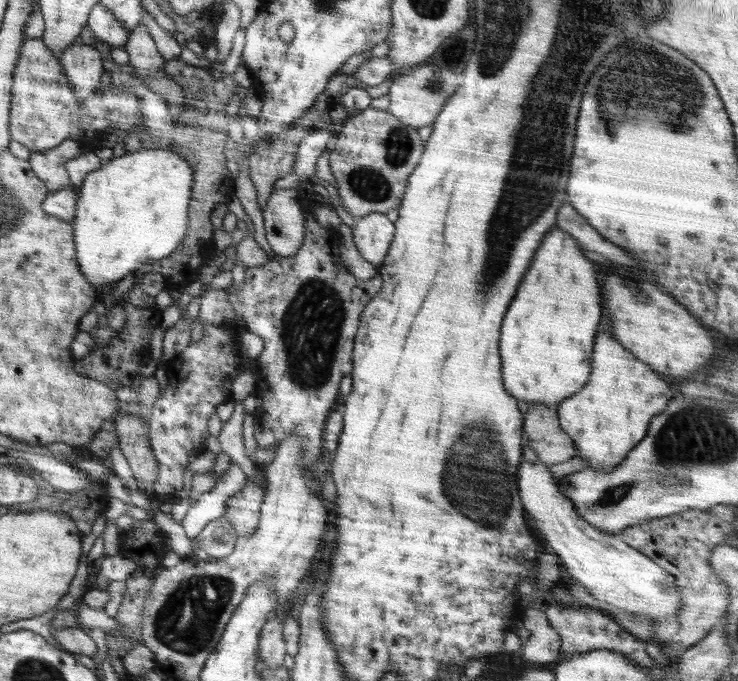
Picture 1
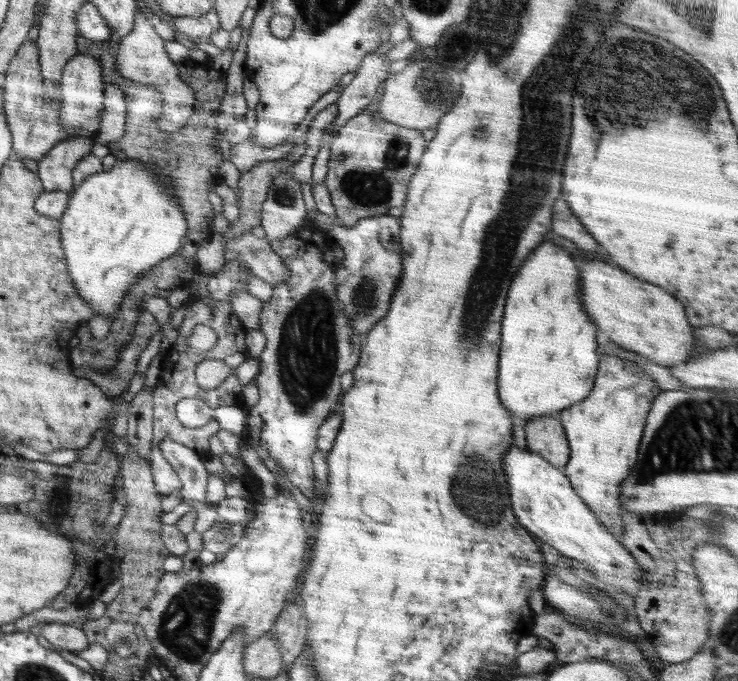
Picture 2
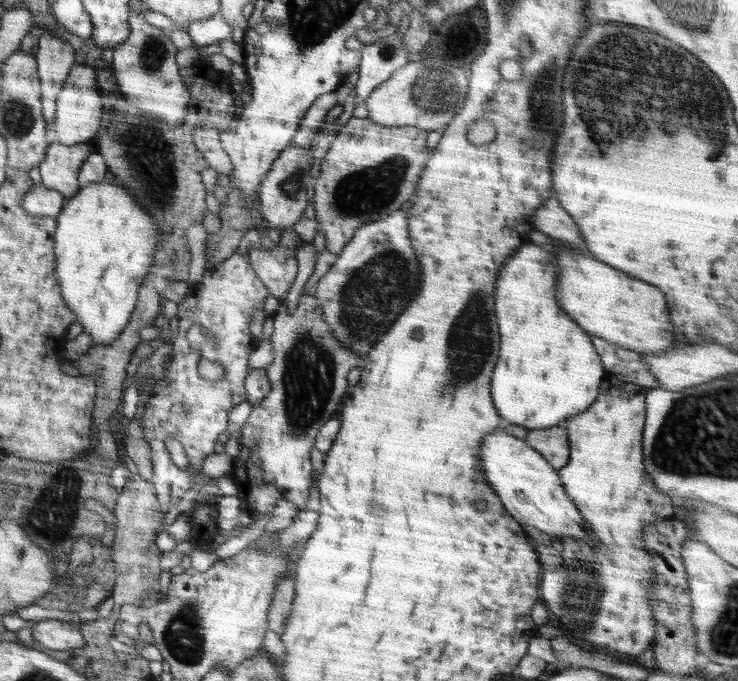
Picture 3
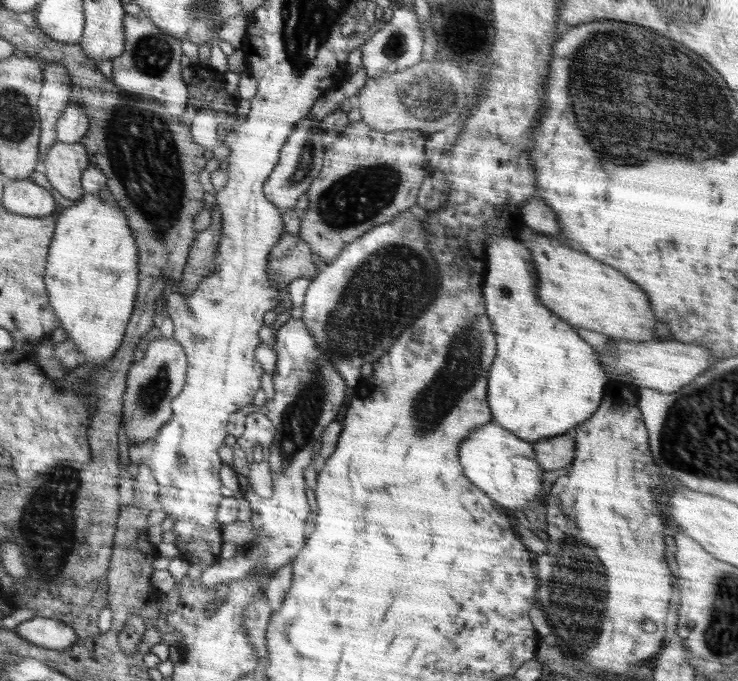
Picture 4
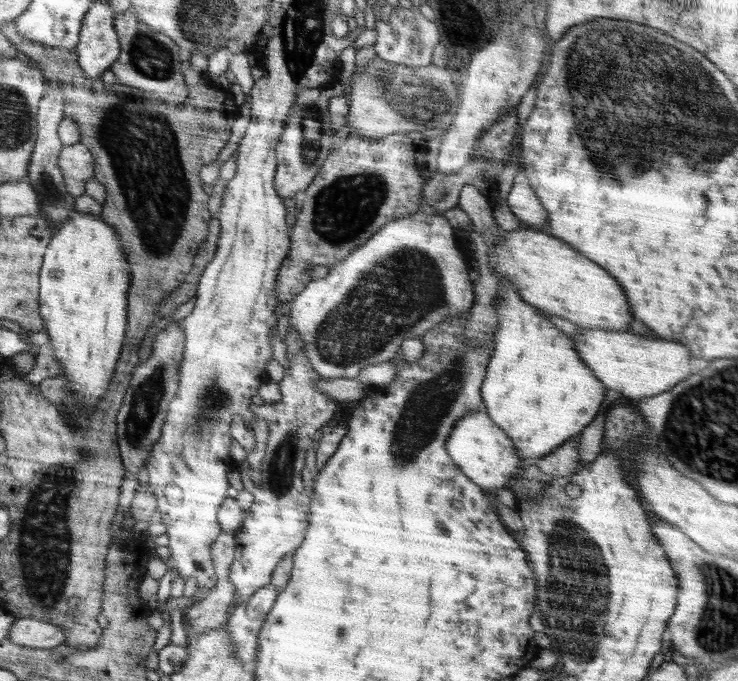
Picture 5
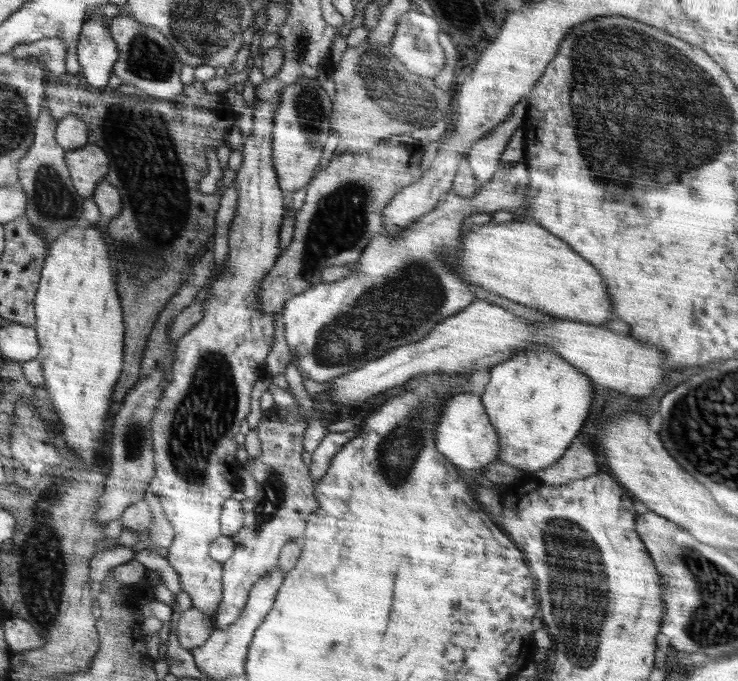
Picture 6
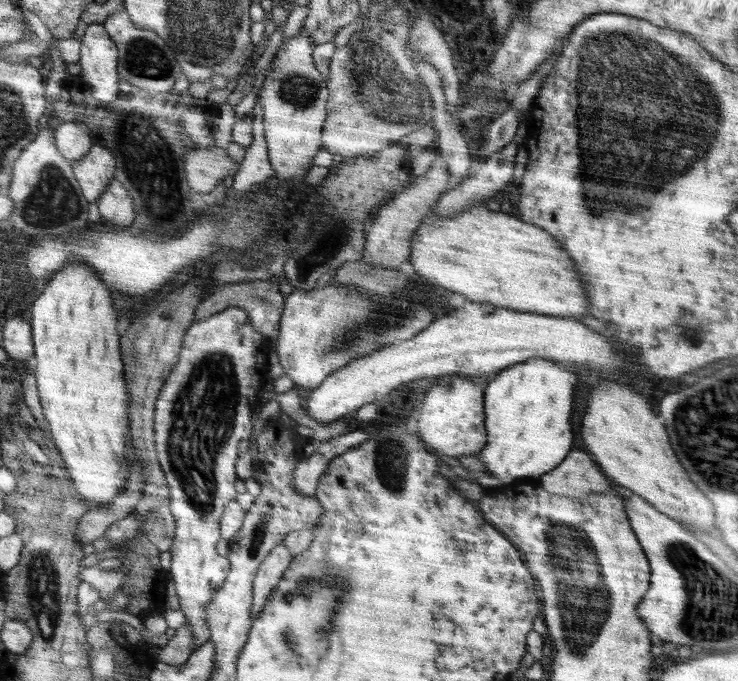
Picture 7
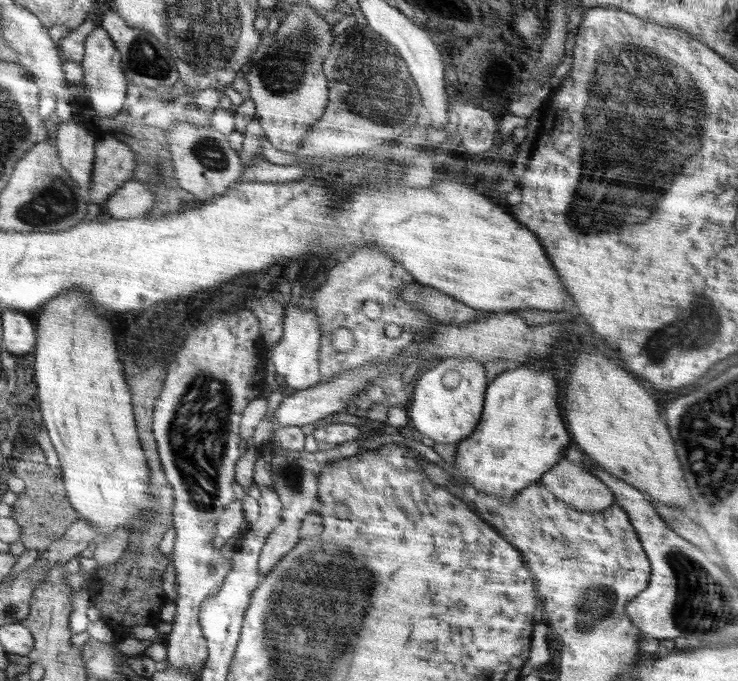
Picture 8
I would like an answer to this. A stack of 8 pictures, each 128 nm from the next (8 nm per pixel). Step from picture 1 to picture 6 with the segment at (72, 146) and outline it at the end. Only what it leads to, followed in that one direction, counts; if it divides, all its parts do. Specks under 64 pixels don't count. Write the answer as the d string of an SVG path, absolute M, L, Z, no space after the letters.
M96 144L65 151L65 163L77 193L92 198L96 185L108 172L108 155Z

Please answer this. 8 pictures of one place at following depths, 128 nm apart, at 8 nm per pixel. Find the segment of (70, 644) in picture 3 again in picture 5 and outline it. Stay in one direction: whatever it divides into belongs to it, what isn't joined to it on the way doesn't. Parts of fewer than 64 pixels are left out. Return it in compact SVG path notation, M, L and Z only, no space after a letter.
M31 617L17 619L9 630L14 644L33 649L53 649L65 642L66 630L55 624Z

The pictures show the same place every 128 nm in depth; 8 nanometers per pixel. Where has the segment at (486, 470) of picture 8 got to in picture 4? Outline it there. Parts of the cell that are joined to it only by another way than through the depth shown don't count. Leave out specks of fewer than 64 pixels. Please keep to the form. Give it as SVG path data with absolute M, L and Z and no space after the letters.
M492 232L492 238L490 238L490 244L488 244L487 254L488 264L485 265L483 295L485 298L487 315L491 320L498 346L487 380L487 401L493 420L500 424L502 428L509 430L512 434L519 436L530 444L534 444L542 439L564 434L566 431L572 431L577 424L588 420L588 417L592 416L593 412L596 412L604 394L603 390L605 384L610 378L608 378L607 372L602 366L595 348L592 348L588 342L582 340L582 337L578 333L578 329L575 329L575 327L569 325L566 321L563 321L555 312L552 312L547 306L544 306L541 303L537 290L532 288L532 280L535 279L533 276L535 266L533 265L533 258L530 256L531 250L526 248L526 244L523 243L523 241L518 240L513 234L505 234L505 232L503 232L503 234L500 234L499 232L496 234L496 232Z

